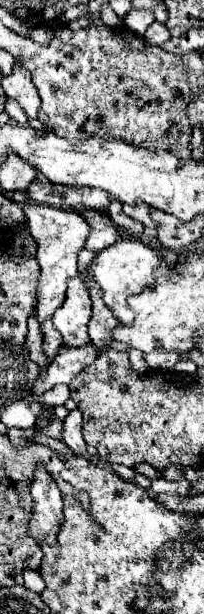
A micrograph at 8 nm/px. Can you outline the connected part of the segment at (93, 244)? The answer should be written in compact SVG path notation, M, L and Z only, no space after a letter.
M77 209L77 213L83 219L87 219L89 227L91 227L91 233L87 237L87 243L85 243L85 247L91 253L99 253L117 241L119 227L115 227L113 221L105 213L95 211L95 209Z

